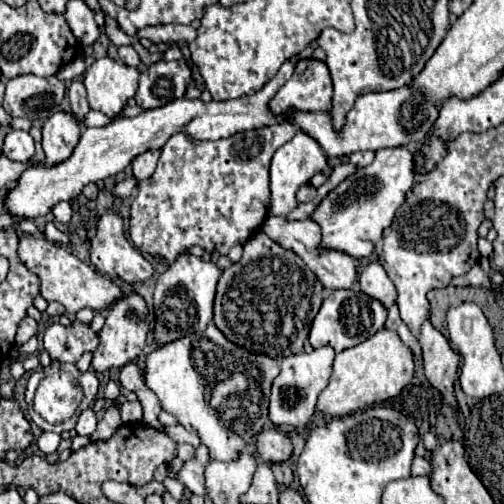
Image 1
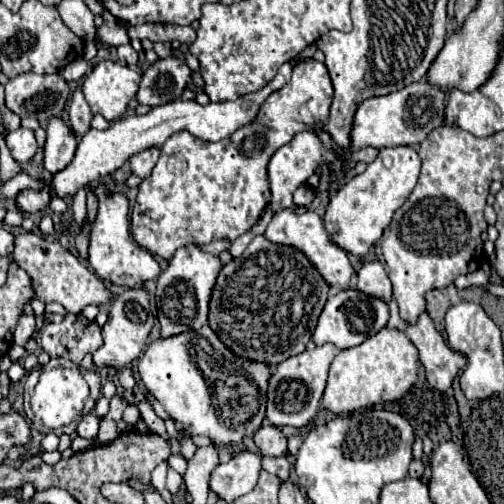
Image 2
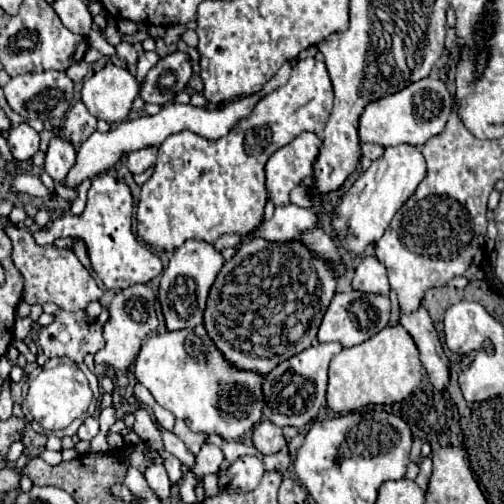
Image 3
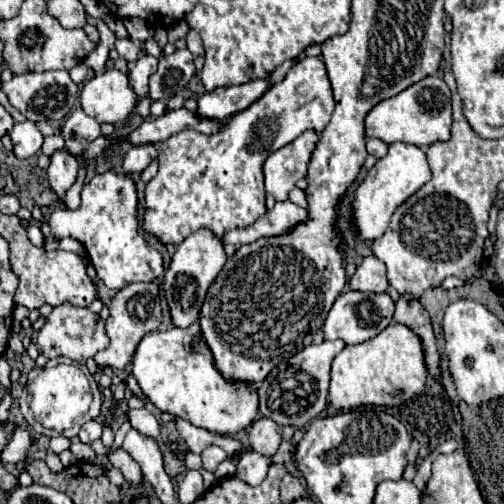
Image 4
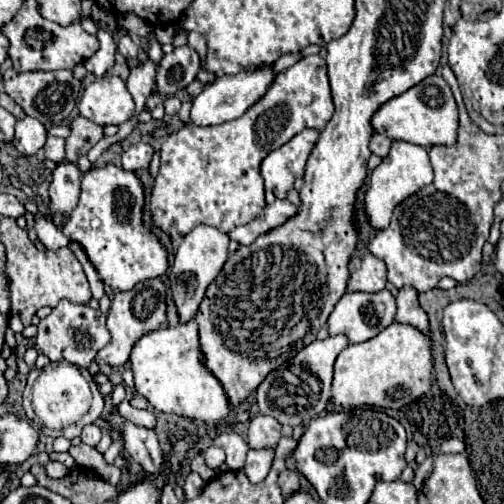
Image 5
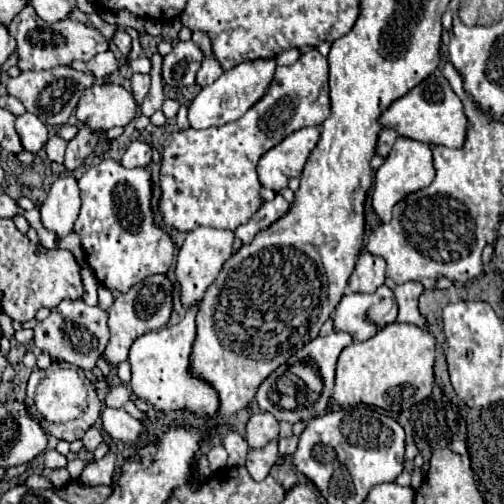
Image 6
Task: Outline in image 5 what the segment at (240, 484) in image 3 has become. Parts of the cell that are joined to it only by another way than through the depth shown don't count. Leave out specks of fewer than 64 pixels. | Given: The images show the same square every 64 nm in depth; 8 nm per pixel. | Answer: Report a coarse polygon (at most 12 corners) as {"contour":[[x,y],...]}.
{"contour":[[248,450],[240,468],[252,484],[266,478],[274,450]]}

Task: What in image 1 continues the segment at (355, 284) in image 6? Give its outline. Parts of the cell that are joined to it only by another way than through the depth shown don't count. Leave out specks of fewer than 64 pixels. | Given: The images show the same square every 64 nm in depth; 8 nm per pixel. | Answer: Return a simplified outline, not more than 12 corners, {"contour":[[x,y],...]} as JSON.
{"contour":[[368,264],[358,282],[364,294],[390,308],[396,286],[382,264]]}

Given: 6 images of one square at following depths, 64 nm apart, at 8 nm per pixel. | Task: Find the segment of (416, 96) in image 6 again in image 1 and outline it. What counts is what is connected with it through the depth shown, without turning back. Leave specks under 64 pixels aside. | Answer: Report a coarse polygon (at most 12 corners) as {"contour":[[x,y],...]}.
{"contour":[[404,86],[286,116],[328,156],[422,142],[440,108]]}

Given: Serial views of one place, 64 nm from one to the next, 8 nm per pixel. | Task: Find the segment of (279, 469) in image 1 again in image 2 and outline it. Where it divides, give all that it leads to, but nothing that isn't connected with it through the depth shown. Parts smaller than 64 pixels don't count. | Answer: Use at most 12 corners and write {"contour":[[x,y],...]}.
{"contour":[[262,458],[262,468],[282,482],[290,476],[286,458]]}

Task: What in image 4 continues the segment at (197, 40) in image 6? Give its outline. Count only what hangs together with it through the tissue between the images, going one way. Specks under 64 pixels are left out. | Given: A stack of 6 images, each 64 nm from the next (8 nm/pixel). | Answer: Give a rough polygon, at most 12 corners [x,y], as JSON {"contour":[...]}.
{"contour":[[194,30],[188,32],[188,50],[204,56],[202,40]]}

